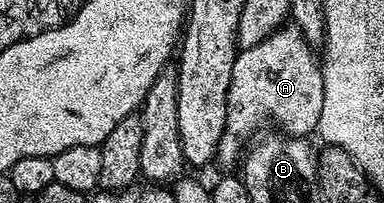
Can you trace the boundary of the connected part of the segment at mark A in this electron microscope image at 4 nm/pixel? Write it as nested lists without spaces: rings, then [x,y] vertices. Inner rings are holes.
[[[293,24],[283,25],[281,30],[269,34],[263,42],[256,44],[253,50],[239,49],[238,59],[232,64],[228,121],[222,132],[220,158],[226,162],[237,163],[247,145],[246,138],[253,139],[254,130],[260,129],[265,122],[278,122],[279,128],[282,129],[279,131],[301,139],[307,137],[309,130],[310,133],[317,131],[318,113],[324,108],[324,76],[320,72],[319,57],[315,57],[313,53],[315,54],[315,51],[310,43]]]

